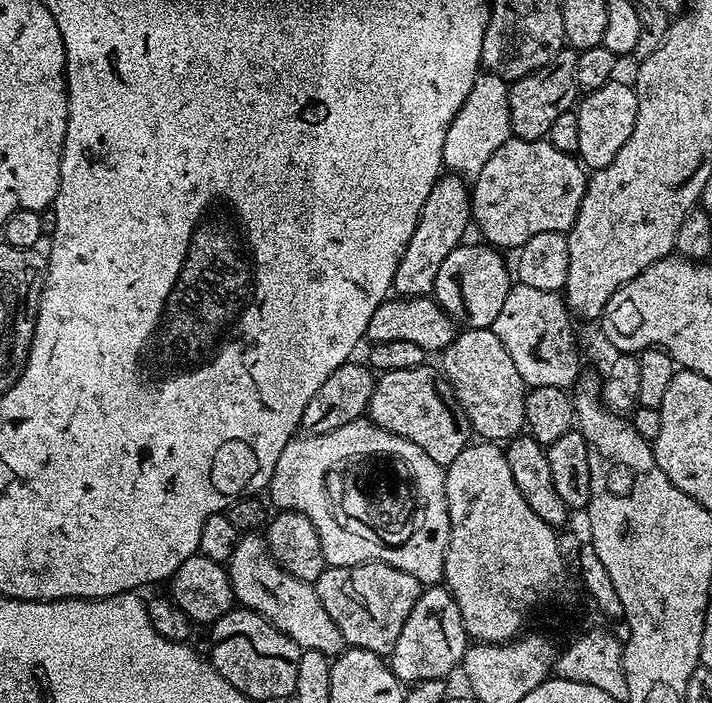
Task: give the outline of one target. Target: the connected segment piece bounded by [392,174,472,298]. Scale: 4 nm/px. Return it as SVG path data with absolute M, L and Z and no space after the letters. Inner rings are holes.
M441 175L426 198L426 206L422 206L418 226L414 226L414 234L410 234L406 250L402 250L398 270L392 279L392 292L400 298L429 295L438 274L438 266L442 266L446 254L450 254L450 250L454 250L465 239L464 231L470 228L471 218L472 198L465 177Z

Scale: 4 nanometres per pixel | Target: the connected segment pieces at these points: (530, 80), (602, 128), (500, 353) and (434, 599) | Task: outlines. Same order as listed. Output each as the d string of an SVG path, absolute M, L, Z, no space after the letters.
M565 50L558 53L546 66L526 74L521 80L514 80L509 83L510 126L512 127L512 136L515 139L545 139L550 130L550 125L556 121L558 114L569 111L577 103L576 78L578 76L579 57L579 51Z
M616 83L603 84L601 88L587 93L579 101L576 112L578 159L585 169L595 170L610 166L610 162L614 162L614 154L618 154L618 150L622 150L622 146L626 146L626 138L630 138L630 134L634 130L634 122L638 114L636 89L631 83Z
M491 328L457 331L450 346L444 349L442 359L444 377L450 382L473 433L481 441L507 442L525 431L526 385L509 351Z
M428 586L423 589L414 602L414 610L410 610L410 618L406 618L406 626L402 626L402 634L398 634L398 642L394 642L390 653L392 673L405 685L411 686L423 680L443 680L451 677L451 672L461 667L464 651L470 646L468 631L462 626L462 614L458 614L458 602L444 586Z

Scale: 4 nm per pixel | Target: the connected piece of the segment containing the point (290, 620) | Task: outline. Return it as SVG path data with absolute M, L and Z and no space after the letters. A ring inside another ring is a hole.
M241 535L226 567L237 605L265 616L302 650L318 650L329 658L335 658L344 651L346 645L342 630L338 630L338 626L334 626L334 618L326 614L326 606L322 606L315 587L294 578L294 574L286 574L286 570L282 570L282 566L278 566L276 559L268 552L263 535Z

